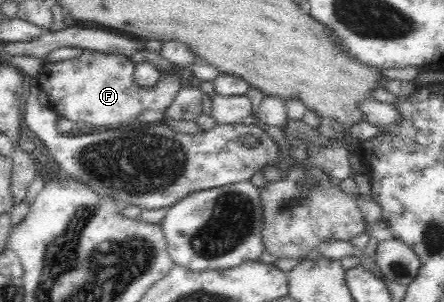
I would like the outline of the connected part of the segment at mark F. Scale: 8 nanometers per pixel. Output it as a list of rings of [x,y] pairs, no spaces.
[[[84,50],[78,58],[45,62],[36,78],[58,117],[90,127],[129,127],[136,124],[139,114],[149,109],[166,112],[178,91],[184,87],[186,78],[181,71],[164,71],[152,87],[139,86],[133,79],[134,66],[135,63],[124,55]]]

